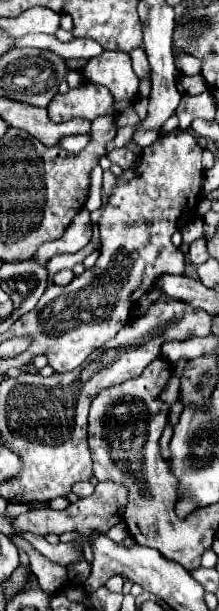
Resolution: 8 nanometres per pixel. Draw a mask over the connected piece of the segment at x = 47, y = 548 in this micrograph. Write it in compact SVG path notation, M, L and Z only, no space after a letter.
M27 534L27 536L23 536L23 538L27 538L33 546L35 546L35 550L37 552L41 552L43 556L47 556L51 562L57 562L57 564L61 564L61 566L71 566L71 564L75 564L75 562L79 562L81 558L83 558L83 552L81 550L77 550L75 548L75 544L57 544L57 546L51 546L51 544L47 544L43 538L35 538L33 534Z

